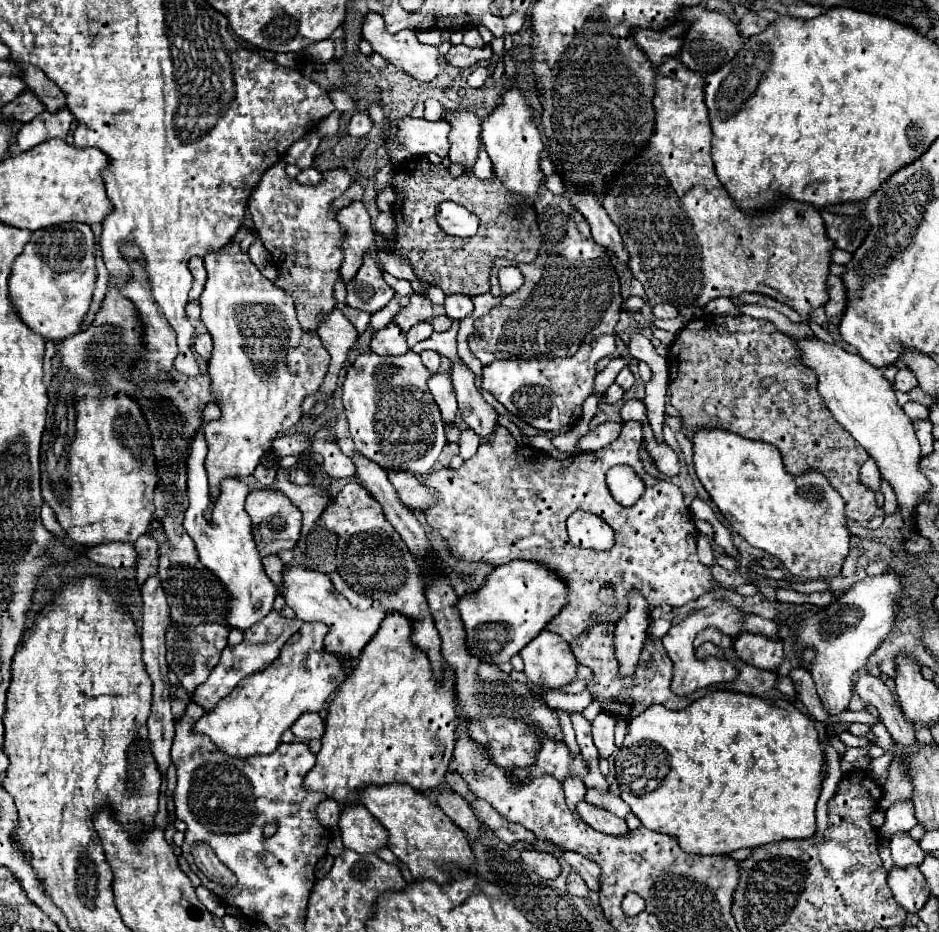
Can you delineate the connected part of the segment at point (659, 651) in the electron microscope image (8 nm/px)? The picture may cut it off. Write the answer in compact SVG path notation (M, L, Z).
M599 622L595 626L589 626L587 632L577 636L575 640L571 640L569 646L571 646L577 662L591 670L591 676L587 680L587 690L593 696L593 700L601 702L605 712L621 718L623 722L631 722L635 716L639 716L641 712L645 712L653 704L661 704L661 706L665 706L669 710L683 710L685 706L705 696L709 691L721 689L721 684L716 684L700 689L689 697L675 696L671 692L671 688L669 688L673 663L667 656L661 640L651 638L651 636L647 636L647 640L643 644L637 670L627 678L619 676L617 658L615 658L615 644L613 644L613 632L615 632L615 624L613 622L609 622L609 624L607 622Z

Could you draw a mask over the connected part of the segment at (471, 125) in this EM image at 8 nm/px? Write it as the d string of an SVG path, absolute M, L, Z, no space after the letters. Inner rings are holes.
M459 108L459 110L445 110L443 120L451 124L451 132L449 132L451 162L461 162L471 168L475 164L477 150L481 146L479 140L481 118L471 110Z

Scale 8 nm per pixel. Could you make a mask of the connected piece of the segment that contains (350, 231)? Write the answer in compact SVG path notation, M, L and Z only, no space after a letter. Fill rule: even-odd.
M355 202L343 210L337 212L337 220L339 224L343 224L343 228L347 228L347 242L343 244L345 250L345 260L343 260L343 268L341 268L341 280L343 284L347 284L355 272L361 268L363 264L363 256L369 252L369 246L373 244L373 228L371 228L371 218L369 212L365 210L365 206L361 202Z

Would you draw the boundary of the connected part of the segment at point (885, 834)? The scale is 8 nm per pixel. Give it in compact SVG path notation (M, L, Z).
M911 800L891 804L891 808L887 808L885 814L887 814L887 820L885 820L883 828L879 830L881 838L889 838L895 832L909 832L917 824L915 808L913 808Z

